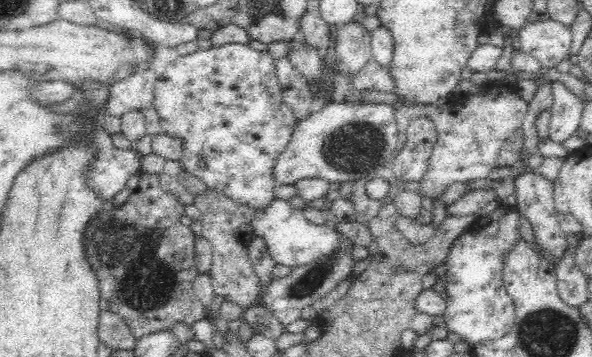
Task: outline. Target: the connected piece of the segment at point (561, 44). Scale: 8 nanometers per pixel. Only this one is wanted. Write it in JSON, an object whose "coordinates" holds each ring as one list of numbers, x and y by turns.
{"coordinates":[[549,20,527,21,519,31,520,52,537,59,543,69,555,68,569,53,572,36,570,28]]}

